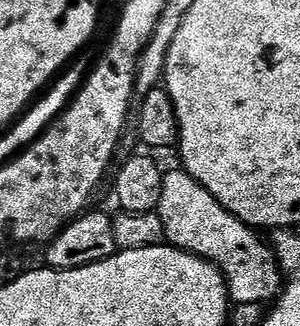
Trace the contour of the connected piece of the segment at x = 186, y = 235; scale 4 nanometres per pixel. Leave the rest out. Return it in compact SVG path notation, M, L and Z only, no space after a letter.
M183 167L165 171L162 182L162 198L156 207L157 214L162 218L164 240L173 248L182 248L193 252L204 260L211 261L224 274L228 283L228 294L233 305L258 304L264 300L275 301L282 291L280 276L282 269L276 262L276 253L271 243L264 240L257 229L243 224L206 186L202 186Z

